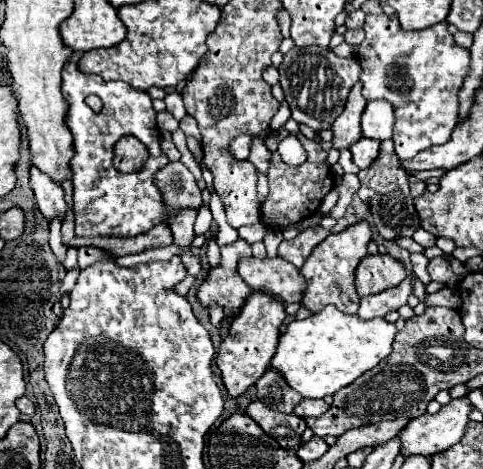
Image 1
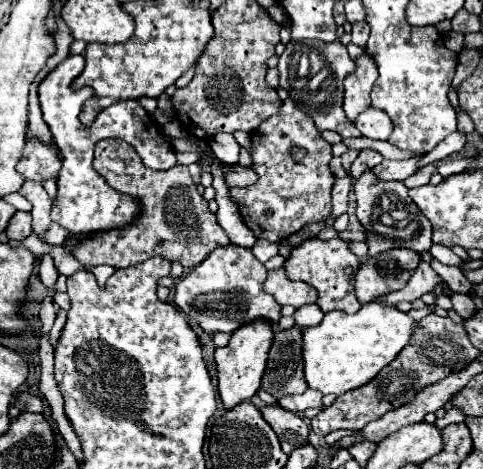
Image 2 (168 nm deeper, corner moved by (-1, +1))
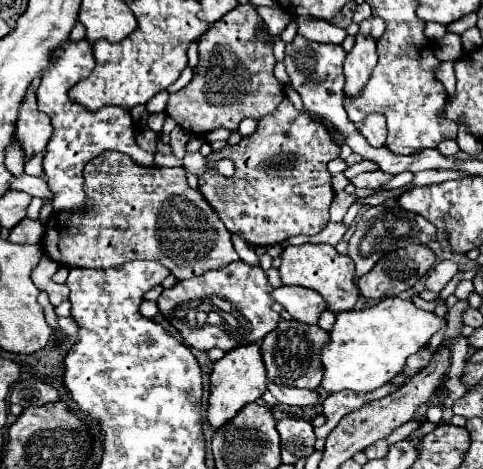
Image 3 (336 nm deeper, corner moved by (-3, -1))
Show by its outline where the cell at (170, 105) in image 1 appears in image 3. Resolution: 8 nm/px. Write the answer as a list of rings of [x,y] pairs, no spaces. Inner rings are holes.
[[[161,92],[161,94],[157,94],[155,98],[151,98],[147,104],[145,104],[145,108],[147,108],[147,112],[163,112],[165,110],[165,104],[167,104],[167,92]]]

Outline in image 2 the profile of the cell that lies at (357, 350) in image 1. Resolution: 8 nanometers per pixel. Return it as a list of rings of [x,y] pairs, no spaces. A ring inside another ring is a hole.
[[[369,302],[361,306],[361,310],[353,316],[345,312],[327,312],[317,326],[301,328],[303,334],[303,368],[305,368],[305,380],[307,386],[313,390],[319,390],[321,394],[335,394],[341,396],[353,388],[359,388],[367,384],[371,378],[379,374],[383,366],[387,366],[401,350],[407,346],[411,332],[415,328],[415,322],[397,308],[387,308],[377,302]]]

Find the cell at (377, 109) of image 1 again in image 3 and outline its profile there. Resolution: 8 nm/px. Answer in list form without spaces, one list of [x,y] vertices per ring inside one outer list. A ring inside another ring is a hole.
[[[369,114],[365,120],[357,122],[355,126],[371,146],[379,148],[385,144],[387,124],[385,124],[385,118],[381,118],[381,114]]]

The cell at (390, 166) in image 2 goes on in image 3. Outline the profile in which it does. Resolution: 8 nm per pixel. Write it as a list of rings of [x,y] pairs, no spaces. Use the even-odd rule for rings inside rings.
[[[377,170],[377,172],[365,172],[365,174],[359,174],[359,176],[355,176],[355,178],[351,178],[351,184],[355,186],[355,188],[379,188],[381,184],[385,184],[387,180],[391,180],[393,176],[389,176],[389,174],[381,174],[381,170]]]

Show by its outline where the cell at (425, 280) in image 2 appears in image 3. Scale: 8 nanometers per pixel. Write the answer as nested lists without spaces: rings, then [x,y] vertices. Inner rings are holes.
[[[443,260],[443,262],[439,262],[439,264],[429,272],[427,282],[425,282],[425,288],[427,288],[427,290],[433,290],[433,292],[441,292],[441,290],[447,286],[447,282],[449,282],[457,272],[459,272],[459,266],[457,266],[455,262]]]

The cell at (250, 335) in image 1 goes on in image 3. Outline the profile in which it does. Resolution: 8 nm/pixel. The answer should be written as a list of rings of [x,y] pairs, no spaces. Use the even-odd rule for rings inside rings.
[[[241,346],[241,350],[231,350],[221,360],[215,362],[213,372],[209,376],[209,406],[207,406],[207,422],[213,430],[221,428],[227,420],[231,420],[245,404],[255,402],[263,396],[265,388],[265,366],[261,362],[261,348],[257,346]]]

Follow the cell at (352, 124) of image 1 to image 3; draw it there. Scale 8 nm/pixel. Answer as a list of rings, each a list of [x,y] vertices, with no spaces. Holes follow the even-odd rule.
[[[357,34],[357,42],[353,50],[345,58],[345,92],[349,96],[357,96],[361,92],[361,86],[365,86],[369,74],[373,72],[373,66],[377,64],[377,54],[375,54],[375,44],[377,40],[373,36]]]

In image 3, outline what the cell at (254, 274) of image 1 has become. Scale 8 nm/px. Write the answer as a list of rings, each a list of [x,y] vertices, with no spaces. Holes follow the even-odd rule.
[[[281,286],[281,288],[275,288],[271,296],[291,314],[293,320],[303,324],[317,324],[321,312],[327,308],[321,294],[309,288]]]

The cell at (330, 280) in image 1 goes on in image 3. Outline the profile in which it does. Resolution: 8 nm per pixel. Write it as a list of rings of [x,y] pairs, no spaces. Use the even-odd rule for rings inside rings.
[[[301,244],[301,246],[287,246],[283,250],[279,278],[287,286],[301,286],[319,292],[331,312],[343,312],[353,310],[359,300],[353,270],[355,270],[353,260],[345,254],[339,254],[331,244]]]

